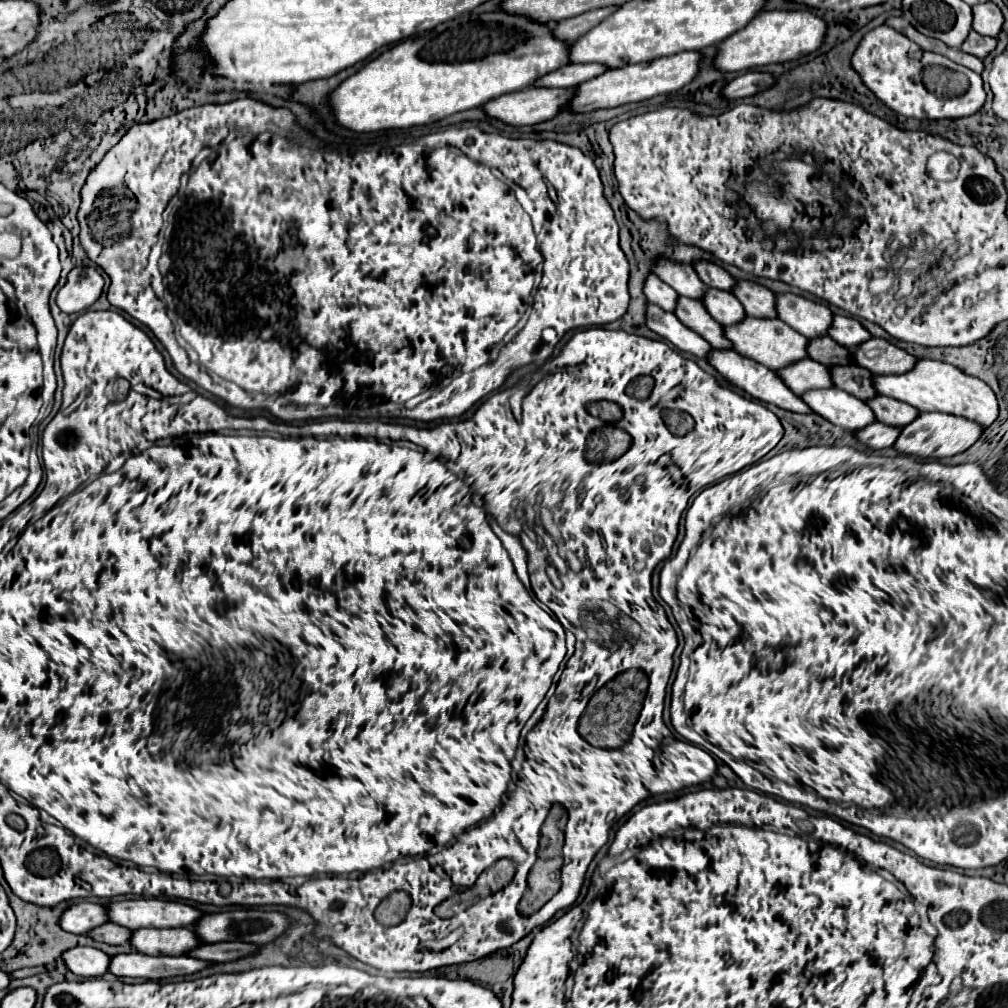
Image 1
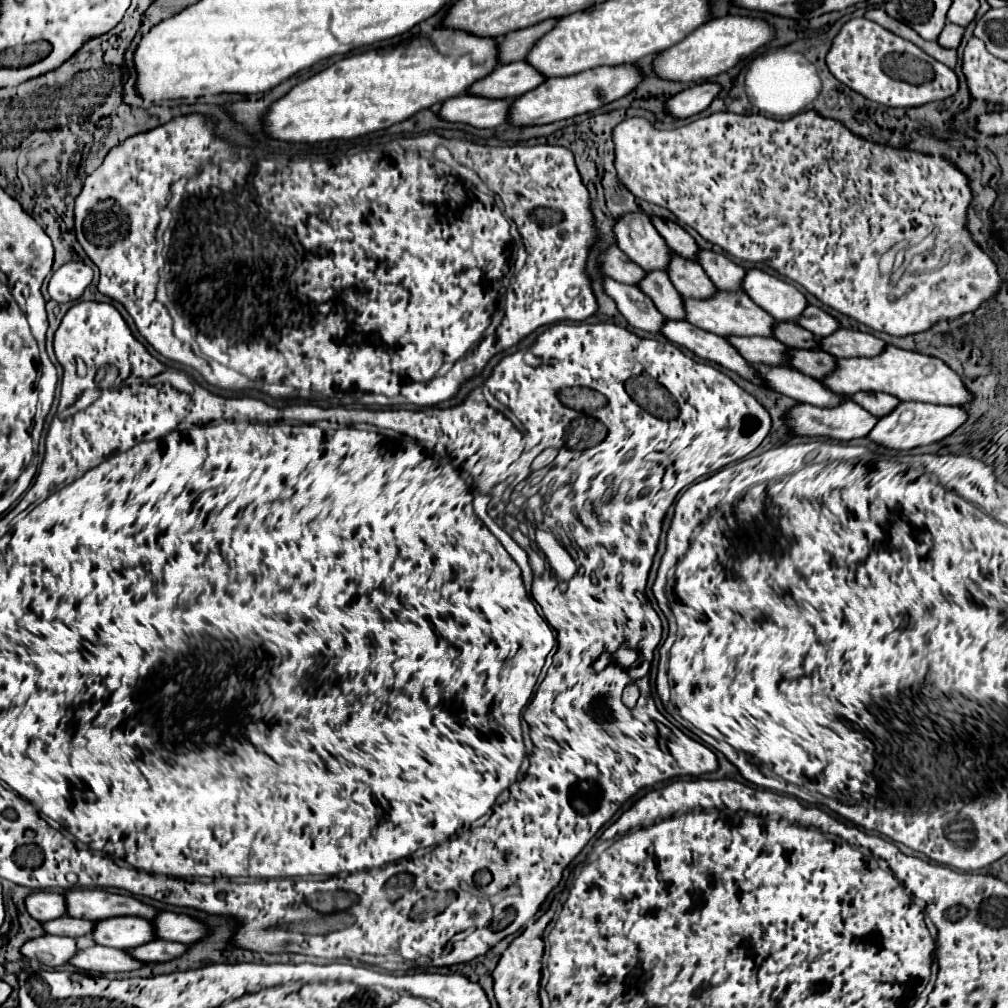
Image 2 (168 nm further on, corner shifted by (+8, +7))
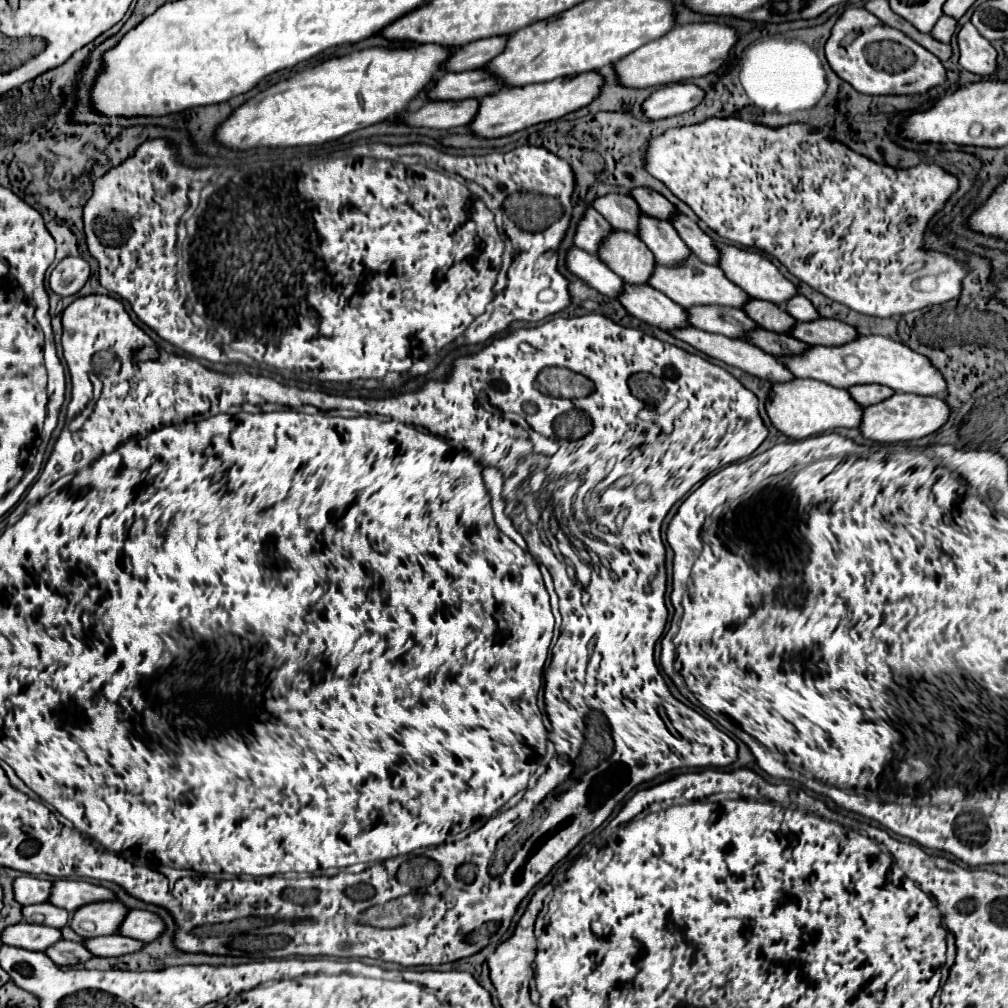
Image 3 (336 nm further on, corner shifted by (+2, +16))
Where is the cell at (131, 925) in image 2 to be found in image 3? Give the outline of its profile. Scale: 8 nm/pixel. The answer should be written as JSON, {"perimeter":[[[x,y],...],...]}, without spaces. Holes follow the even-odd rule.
{"perimeter":[[[118,900],[90,902],[80,906],[72,914],[68,926],[82,938],[108,936],[108,934],[116,934],[116,928],[120,928],[120,920],[124,920],[126,914],[128,908]]]}

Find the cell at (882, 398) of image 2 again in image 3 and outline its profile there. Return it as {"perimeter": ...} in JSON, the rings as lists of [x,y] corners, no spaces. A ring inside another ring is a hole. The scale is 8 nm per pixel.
{"perimeter":[[[880,384],[852,386],[852,388],[848,388],[848,392],[860,406],[872,406],[872,404],[878,404],[880,400],[886,400],[888,396],[892,396],[892,390],[888,386],[880,386]]]}

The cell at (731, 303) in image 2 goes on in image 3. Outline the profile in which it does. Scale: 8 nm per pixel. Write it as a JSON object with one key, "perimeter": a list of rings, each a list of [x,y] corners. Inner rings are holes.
{"perimeter":[[[690,254],[682,264],[678,266],[654,266],[652,276],[648,278],[648,284],[660,292],[664,292],[672,302],[690,308],[696,304],[716,304],[716,306],[734,306],[734,308],[742,308],[742,304],[746,304],[746,296],[744,292],[740,292],[740,288],[736,288],[736,284],[728,282],[724,272],[718,266],[712,264],[704,264],[698,256]]]}

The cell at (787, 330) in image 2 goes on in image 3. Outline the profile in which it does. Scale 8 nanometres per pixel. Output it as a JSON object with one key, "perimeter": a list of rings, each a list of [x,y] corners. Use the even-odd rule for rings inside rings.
{"perimeter":[[[748,300],[742,310],[764,330],[772,330],[772,332],[790,332],[794,320],[792,316],[788,316],[780,306],[772,304],[772,302],[762,302],[762,300]]]}

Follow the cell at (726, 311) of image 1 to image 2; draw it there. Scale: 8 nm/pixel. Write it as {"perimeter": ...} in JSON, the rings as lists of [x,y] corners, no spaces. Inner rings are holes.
{"perimeter":[[[674,255],[674,261],[670,263],[668,275],[670,275],[674,287],[688,299],[710,299],[710,297],[714,297],[716,285],[710,281],[710,277],[700,267],[700,263],[686,261],[686,259]]]}

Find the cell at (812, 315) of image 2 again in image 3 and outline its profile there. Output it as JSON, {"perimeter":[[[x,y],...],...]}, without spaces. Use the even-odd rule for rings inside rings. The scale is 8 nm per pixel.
{"perimeter":[[[800,294],[786,302],[786,312],[788,312],[796,322],[808,322],[808,320],[820,318],[818,312],[812,308],[812,304],[808,304],[808,300],[806,300],[804,296],[800,296]]]}

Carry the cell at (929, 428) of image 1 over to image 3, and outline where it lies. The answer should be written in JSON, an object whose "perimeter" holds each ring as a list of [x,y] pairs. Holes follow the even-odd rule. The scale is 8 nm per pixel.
{"perimeter":[[[892,394],[888,400],[882,400],[880,404],[866,406],[862,410],[862,422],[860,432],[864,438],[872,442],[908,442],[918,440],[922,436],[928,436],[930,432],[936,432],[944,420],[948,420],[950,408],[944,404],[942,398],[936,396],[916,396],[916,394]]]}

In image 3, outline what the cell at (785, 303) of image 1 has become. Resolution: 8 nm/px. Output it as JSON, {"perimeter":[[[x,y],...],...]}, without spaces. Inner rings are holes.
{"perimeter":[[[714,242],[714,246],[718,248],[720,252],[720,258],[718,258],[718,266],[724,270],[726,278],[730,282],[734,282],[736,286],[740,286],[748,296],[756,298],[756,300],[768,300],[772,304],[778,304],[778,306],[784,306],[784,302],[792,296],[796,296],[796,288],[790,284],[790,280],[786,280],[778,268],[766,258],[766,256],[760,256],[758,252],[748,252],[748,250],[740,250],[736,246],[730,246],[730,244],[722,244],[722,242]]]}

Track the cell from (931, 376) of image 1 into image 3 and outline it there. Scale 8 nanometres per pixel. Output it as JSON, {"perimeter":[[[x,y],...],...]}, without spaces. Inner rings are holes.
{"perimeter":[[[858,336],[850,344],[822,348],[810,346],[802,354],[778,358],[796,378],[814,378],[836,388],[850,388],[854,384],[882,384],[894,392],[908,392],[920,396],[942,396],[944,378],[928,364],[928,358],[912,352],[902,342],[886,336]]]}

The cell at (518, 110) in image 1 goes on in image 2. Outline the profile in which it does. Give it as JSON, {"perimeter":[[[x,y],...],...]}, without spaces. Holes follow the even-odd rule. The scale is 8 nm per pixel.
{"perimeter":[[[472,93],[452,97],[440,109],[440,117],[452,123],[468,123],[472,127],[498,127],[508,121],[512,99],[490,99]]]}

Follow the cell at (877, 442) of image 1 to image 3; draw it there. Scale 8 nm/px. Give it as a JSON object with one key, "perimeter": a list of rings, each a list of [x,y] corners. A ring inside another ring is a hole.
{"perimeter":[[[794,378],[790,382],[772,382],[766,400],[766,414],[772,426],[792,440],[802,440],[834,428],[856,428],[862,408],[848,396],[846,390],[832,388],[810,378]]]}

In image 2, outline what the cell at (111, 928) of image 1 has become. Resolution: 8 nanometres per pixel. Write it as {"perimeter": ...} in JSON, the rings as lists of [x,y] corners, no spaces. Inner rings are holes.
{"perimeter":[[[60,917],[58,921],[48,921],[42,923],[46,933],[50,935],[66,935],[66,937],[82,937],[82,935],[90,935],[96,927],[96,921],[82,921],[76,917]]]}

